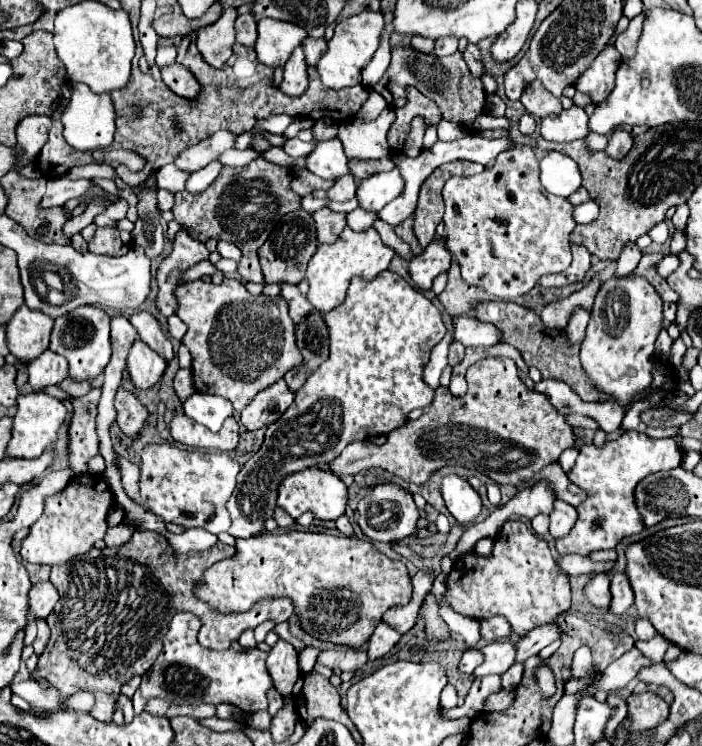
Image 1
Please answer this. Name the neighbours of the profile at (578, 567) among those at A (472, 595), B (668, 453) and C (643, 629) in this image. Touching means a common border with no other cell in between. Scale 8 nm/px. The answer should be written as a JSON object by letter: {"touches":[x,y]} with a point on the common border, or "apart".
{"A":{"touches":[561,569]},"B":{"touches":[575,554]},"C":"apart"}

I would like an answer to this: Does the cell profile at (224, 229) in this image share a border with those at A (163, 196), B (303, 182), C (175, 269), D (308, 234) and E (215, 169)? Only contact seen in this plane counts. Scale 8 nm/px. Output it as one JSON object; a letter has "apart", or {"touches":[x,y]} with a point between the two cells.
{"A":{"touches":[174,202]},"B":{"touches":[291,189]},"C":{"touches":[192,235]},"D":{"touches":[266,240]},"E":{"touches":[207,187]}}

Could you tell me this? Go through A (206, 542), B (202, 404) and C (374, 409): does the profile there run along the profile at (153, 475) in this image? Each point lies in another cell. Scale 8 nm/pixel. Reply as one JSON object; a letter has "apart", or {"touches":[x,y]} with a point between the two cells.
{"A":{"touches":[203,530]},"B":"apart","C":{"touches":[228,500]}}

